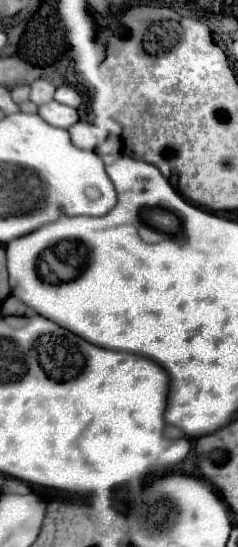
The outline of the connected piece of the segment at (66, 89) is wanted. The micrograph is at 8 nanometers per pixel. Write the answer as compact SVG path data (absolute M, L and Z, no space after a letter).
M63 84L63 86L59 86L59 88L55 90L55 100L57 100L57 102L63 102L63 104L67 104L67 106L73 106L73 108L77 108L77 106L81 104L79 92L77 92L73 86L69 86L69 84Z

